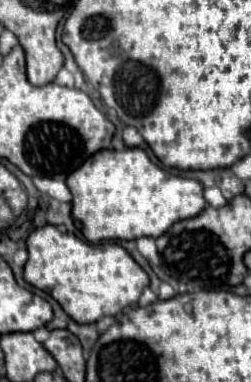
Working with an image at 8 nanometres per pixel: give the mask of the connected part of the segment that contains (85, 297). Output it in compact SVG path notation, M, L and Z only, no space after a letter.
M53 225L35 229L27 237L29 259L23 277L29 285L47 291L65 313L85 325L105 315L117 315L139 301L141 291L149 285L147 273L117 243L87 243L75 235L61 233Z

